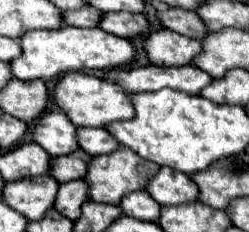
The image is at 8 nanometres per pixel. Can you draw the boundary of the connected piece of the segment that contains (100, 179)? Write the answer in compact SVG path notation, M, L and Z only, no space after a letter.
M120 146L116 152L110 154L100 154L94 156L88 162L86 168L86 176L82 178L88 184L88 196L92 202L104 202L104 204L118 204L122 196L136 192L136 190L144 190L148 180L158 172L158 164L152 164L140 156L136 156L136 152L132 152L130 148Z

